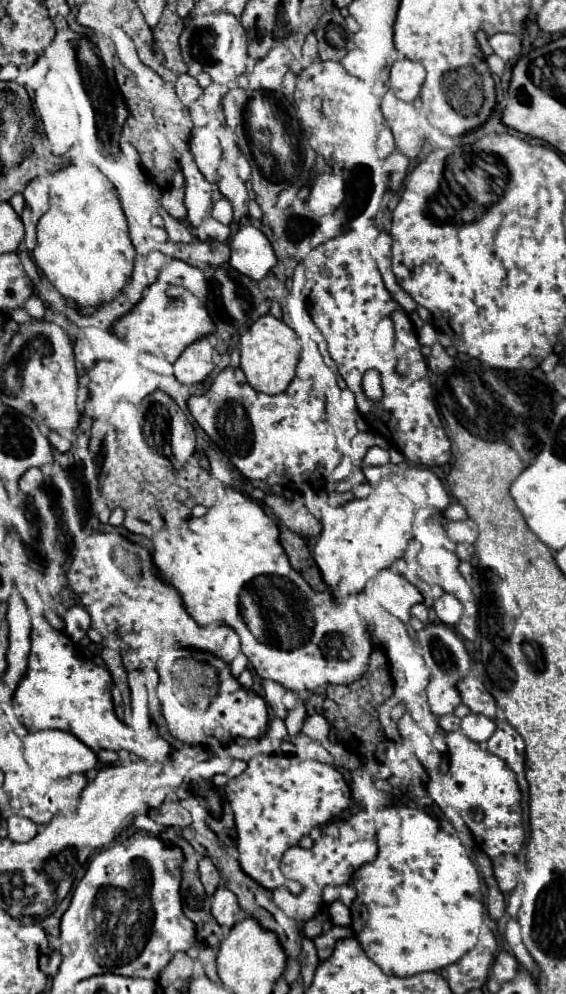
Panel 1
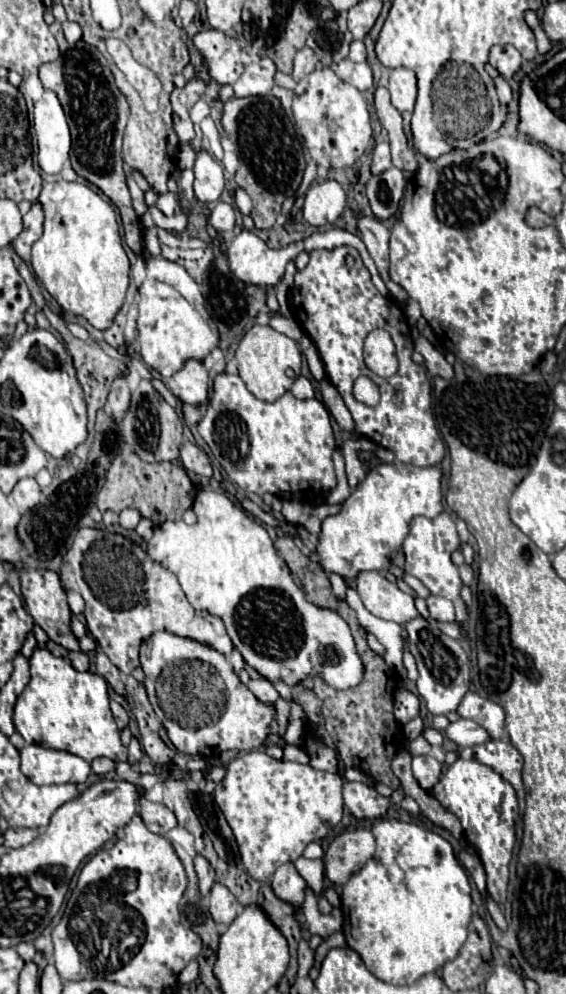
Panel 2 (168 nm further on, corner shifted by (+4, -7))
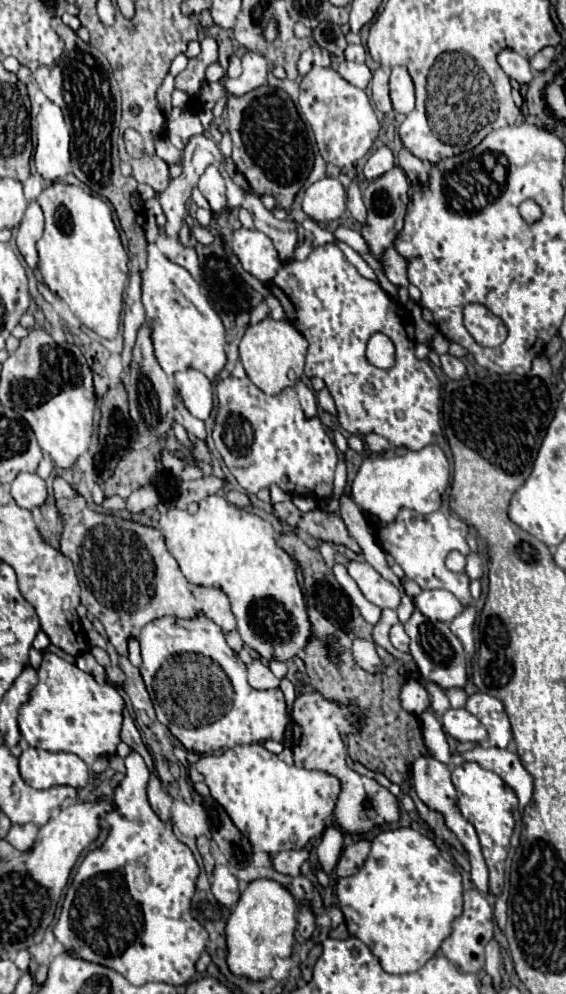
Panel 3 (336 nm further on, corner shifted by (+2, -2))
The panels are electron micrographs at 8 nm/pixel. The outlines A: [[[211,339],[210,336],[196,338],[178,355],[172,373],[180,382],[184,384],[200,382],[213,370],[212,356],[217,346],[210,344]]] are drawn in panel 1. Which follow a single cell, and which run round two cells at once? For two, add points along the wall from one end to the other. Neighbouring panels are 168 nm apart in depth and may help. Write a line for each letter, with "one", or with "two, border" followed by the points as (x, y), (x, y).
A: one

